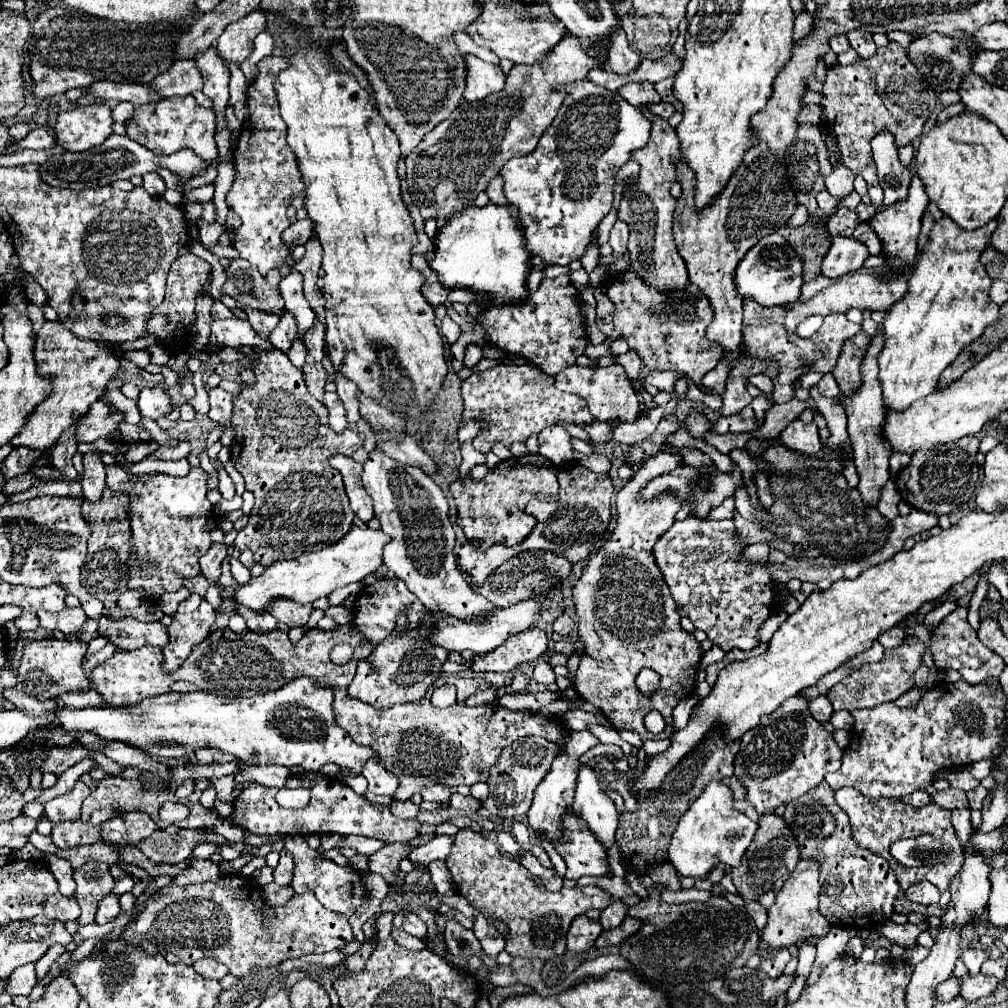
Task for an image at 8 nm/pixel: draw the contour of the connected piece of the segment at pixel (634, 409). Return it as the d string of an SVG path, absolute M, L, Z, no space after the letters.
M612 363L608 367L580 367L580 365L566 367L564 371L560 371L556 375L556 387L560 391L574 393L574 395L586 399L588 409L590 409L590 413L596 421L620 419L620 421L632 423L632 421L638 419L640 407L638 407L636 391L634 391L632 381L628 379L624 367L618 365L618 363Z

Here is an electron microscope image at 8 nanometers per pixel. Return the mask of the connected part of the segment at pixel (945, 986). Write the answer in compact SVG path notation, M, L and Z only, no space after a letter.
M950 977L946 983L940 983L936 987L936 999L940 1001L952 1001L958 997L958 977Z

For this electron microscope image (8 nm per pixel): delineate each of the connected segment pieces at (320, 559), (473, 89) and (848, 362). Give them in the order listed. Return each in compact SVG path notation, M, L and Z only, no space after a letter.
M352 527L346 537L342 537L342 543L336 543L334 547L322 547L320 551L300 555L298 559L272 563L260 577L252 577L248 585L236 589L232 599L256 613L266 613L266 607L274 599L290 599L300 605L312 603L320 597L328 597L338 587L362 581L366 575L374 573L382 565L382 547L388 541L390 537L382 535L382 531L360 531L360 527Z
M464 57L468 63L466 71L466 91L464 99L466 101L480 101L492 93L498 93L504 89L504 73L498 65L484 63L482 59L476 57Z
M864 331L844 341L842 355L838 357L836 367L834 367L834 379L842 393L852 393L862 383L860 363L864 359L868 345L870 345L870 335L866 335Z

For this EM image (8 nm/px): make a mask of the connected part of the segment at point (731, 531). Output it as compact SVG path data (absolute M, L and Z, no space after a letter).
M684 519L676 521L656 543L654 547L654 557L656 563L670 587L670 593L678 605L680 617L688 617L696 629L704 631L708 639L718 645L724 651L730 651L734 647L738 649L754 649L756 643L756 631L758 627L776 611L774 581L766 565L762 563L752 563L740 559L746 543L740 541L734 521L724 519L724 521L706 521L698 523L698 519Z

